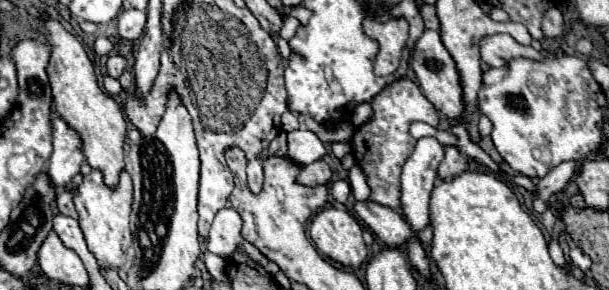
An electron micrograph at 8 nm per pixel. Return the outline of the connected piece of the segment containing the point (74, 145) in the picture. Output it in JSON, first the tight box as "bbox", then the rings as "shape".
{"bbox":[47,118,85,186],"shape":[[[53,118],[53,154],[47,168],[51,182],[55,186],[67,186],[79,172],[83,160],[85,154],[79,132],[71,128],[63,118]]]}

